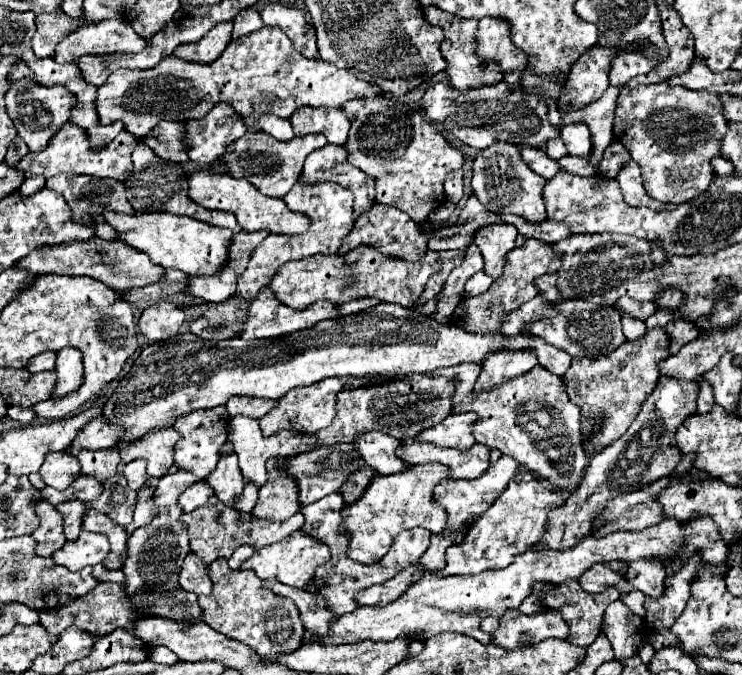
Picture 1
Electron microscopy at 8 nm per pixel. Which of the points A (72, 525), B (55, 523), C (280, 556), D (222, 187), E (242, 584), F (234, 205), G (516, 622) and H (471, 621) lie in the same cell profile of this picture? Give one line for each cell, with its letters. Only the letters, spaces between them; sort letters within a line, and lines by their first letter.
A
B
C
D F
E
G
H

